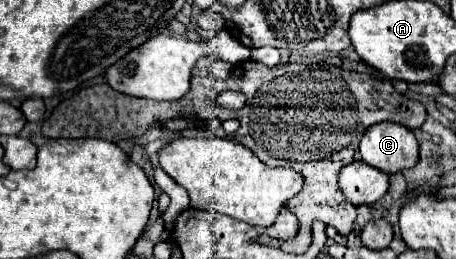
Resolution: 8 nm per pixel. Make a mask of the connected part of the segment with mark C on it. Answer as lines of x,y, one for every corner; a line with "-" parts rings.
379,122
365,130
359,152
369,166
395,174
417,164
419,142
409,128
395,122

